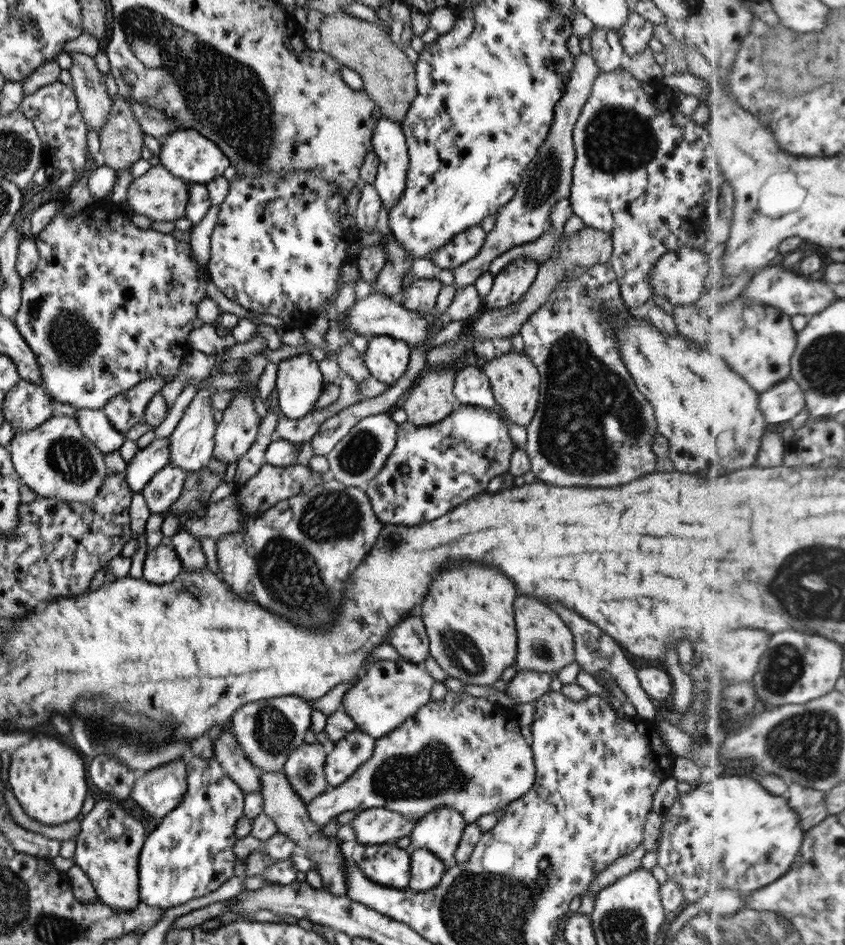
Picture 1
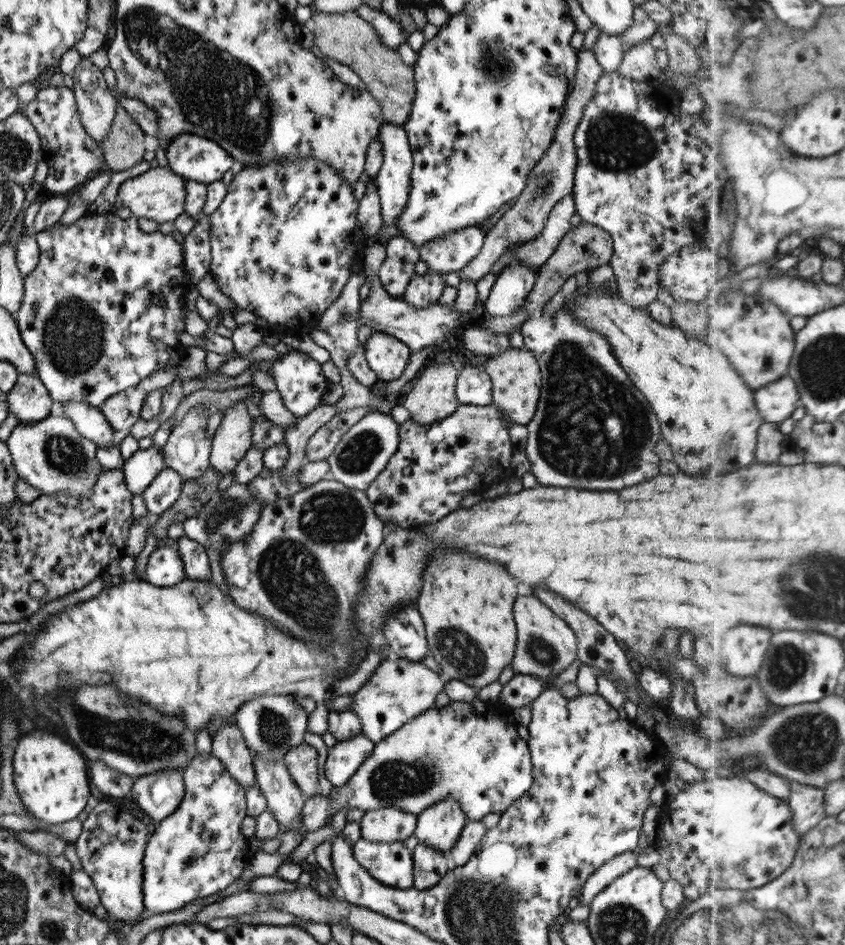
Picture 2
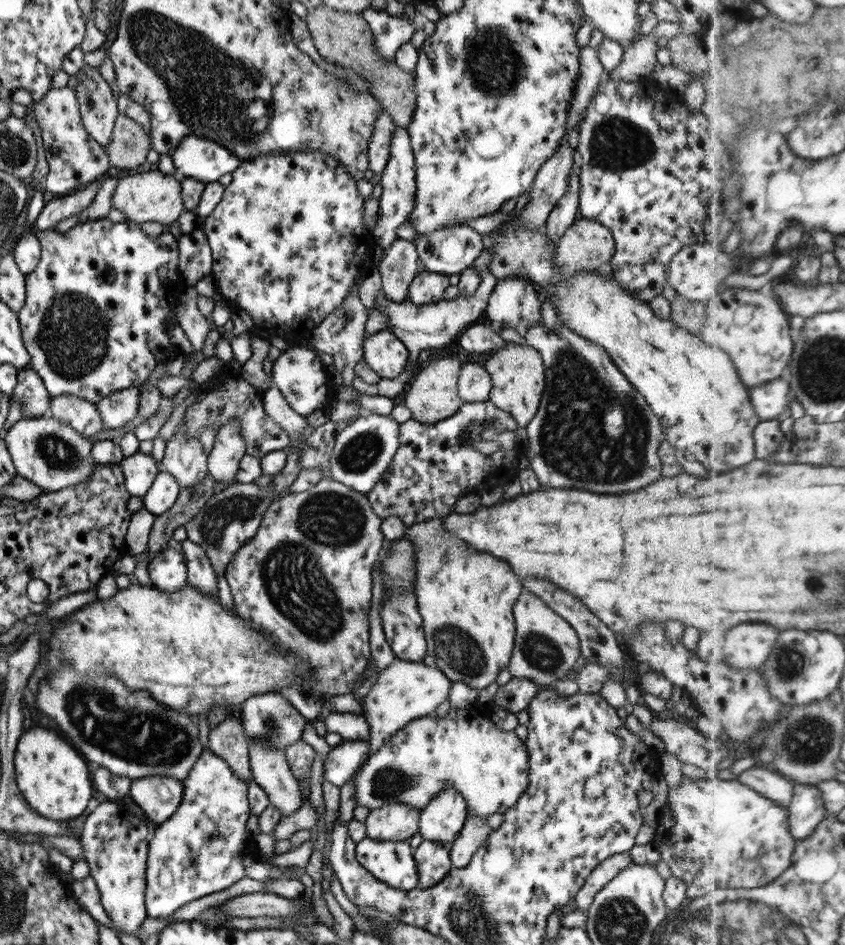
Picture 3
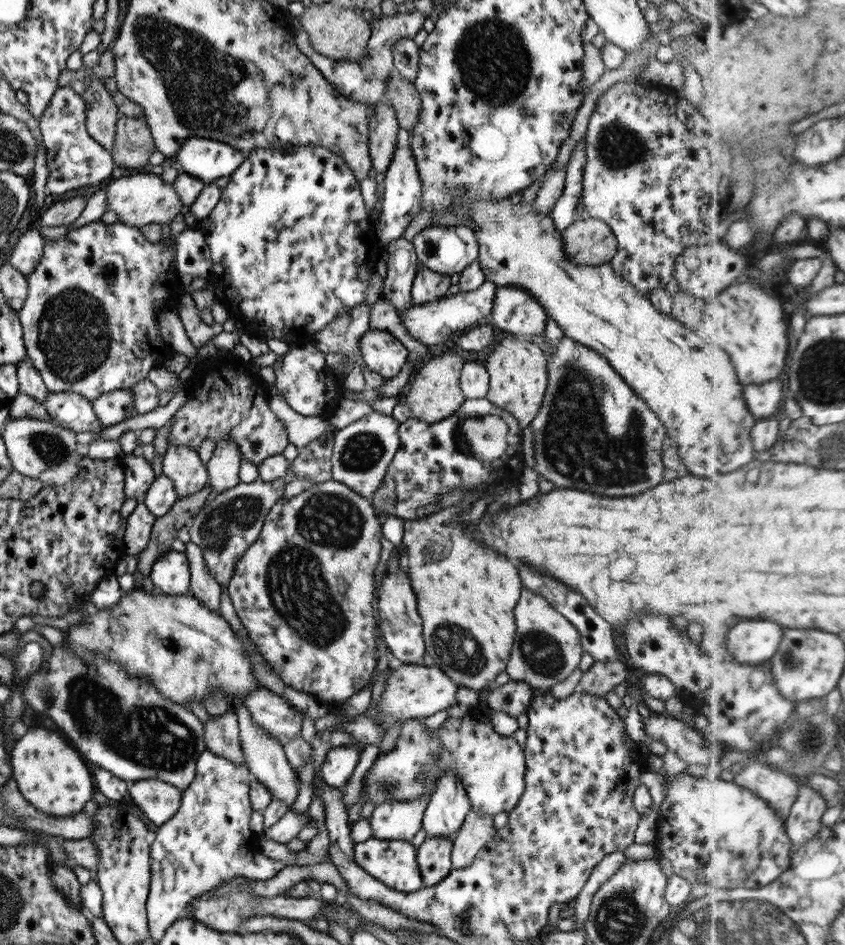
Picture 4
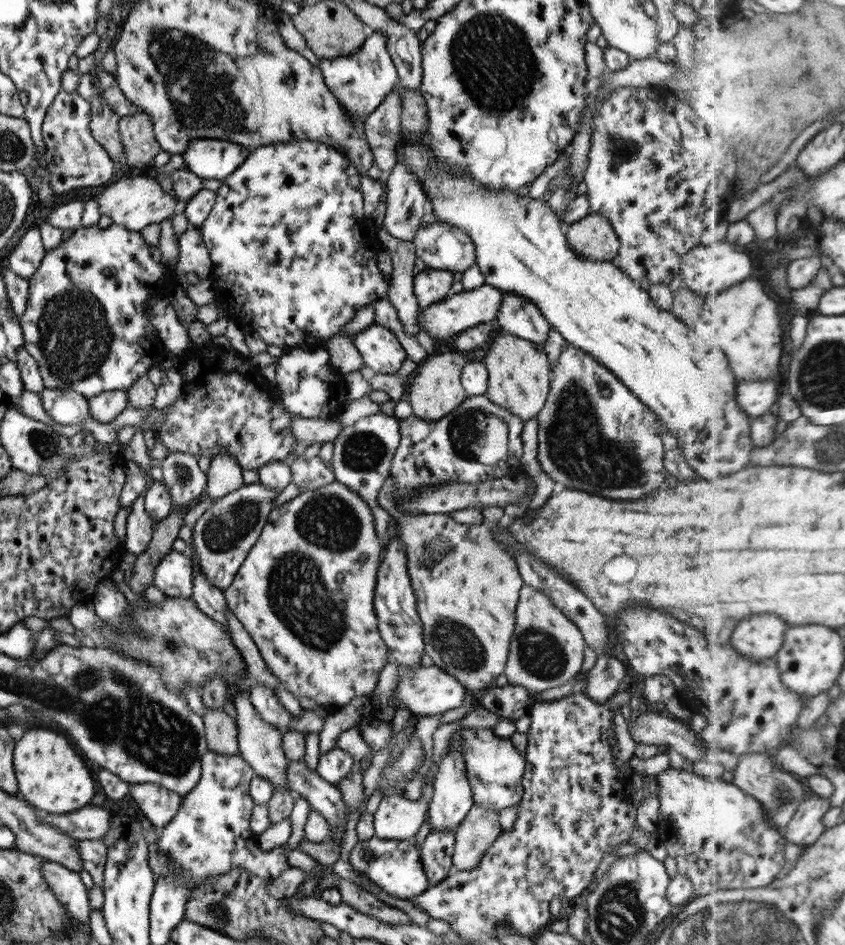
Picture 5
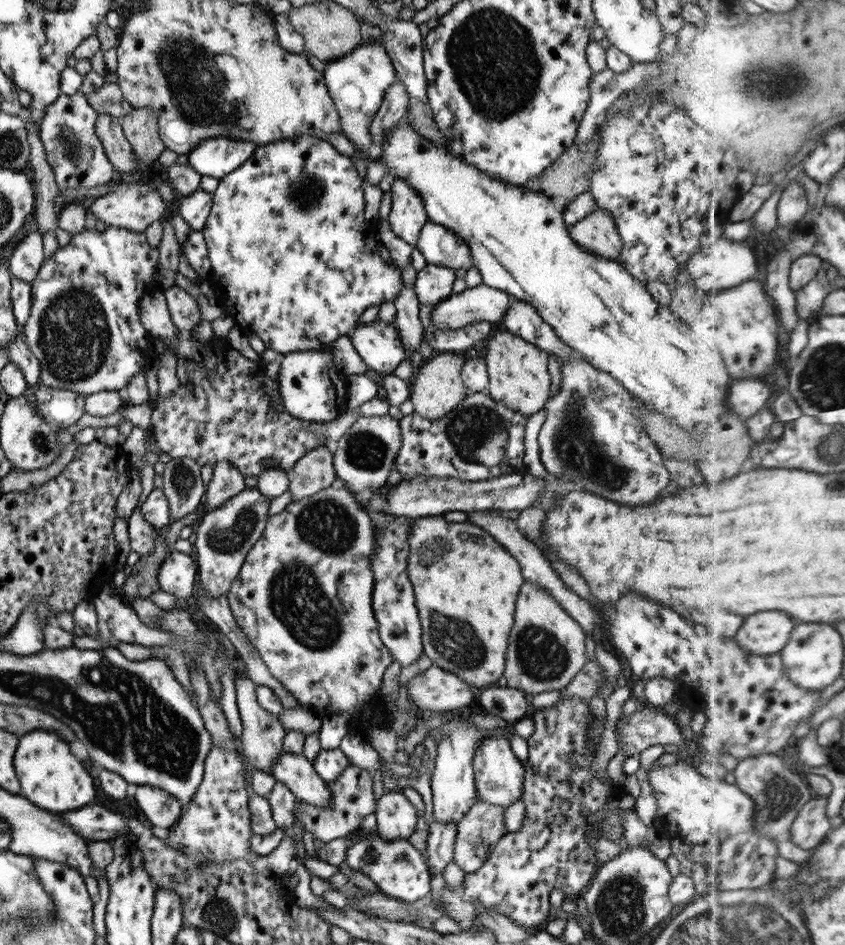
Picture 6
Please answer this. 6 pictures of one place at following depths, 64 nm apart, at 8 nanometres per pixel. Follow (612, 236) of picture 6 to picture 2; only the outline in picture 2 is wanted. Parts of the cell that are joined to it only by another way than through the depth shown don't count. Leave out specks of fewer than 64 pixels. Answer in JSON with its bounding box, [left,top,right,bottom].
[477,221,613,337]

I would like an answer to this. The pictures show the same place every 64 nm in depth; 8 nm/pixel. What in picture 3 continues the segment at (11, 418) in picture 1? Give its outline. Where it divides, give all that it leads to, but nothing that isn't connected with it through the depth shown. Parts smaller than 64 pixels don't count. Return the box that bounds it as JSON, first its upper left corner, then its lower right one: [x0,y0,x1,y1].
[11,367,51,418]

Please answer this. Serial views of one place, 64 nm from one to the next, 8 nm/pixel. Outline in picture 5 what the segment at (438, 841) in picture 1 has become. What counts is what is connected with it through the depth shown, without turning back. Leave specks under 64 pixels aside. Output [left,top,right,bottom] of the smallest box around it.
[427,744,475,830]

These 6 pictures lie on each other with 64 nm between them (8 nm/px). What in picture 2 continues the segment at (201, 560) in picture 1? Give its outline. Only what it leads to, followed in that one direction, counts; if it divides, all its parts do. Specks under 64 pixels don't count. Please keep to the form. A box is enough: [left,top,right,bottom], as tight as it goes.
[176,535,212,582]

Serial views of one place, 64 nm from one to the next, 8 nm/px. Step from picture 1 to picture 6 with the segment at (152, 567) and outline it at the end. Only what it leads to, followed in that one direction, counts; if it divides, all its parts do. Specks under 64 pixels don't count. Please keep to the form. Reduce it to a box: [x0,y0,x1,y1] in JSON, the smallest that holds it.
[158,550,199,600]

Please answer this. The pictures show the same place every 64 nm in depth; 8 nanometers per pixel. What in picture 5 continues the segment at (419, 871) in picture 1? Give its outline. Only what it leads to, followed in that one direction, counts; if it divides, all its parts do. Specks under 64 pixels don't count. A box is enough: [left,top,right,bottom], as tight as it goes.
[419,830,455,882]

